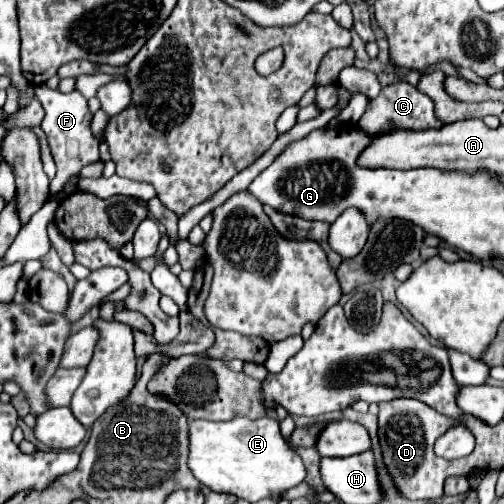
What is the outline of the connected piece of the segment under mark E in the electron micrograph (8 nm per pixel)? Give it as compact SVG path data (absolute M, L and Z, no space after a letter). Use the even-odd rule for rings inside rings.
M233 418L229 422L189 420L189 440L189 468L195 474L195 478L215 492L229 492L249 502L259 502L263 498L281 500L283 492L301 484L307 474L301 456L285 442L285 438L279 432L279 424L273 418Z

